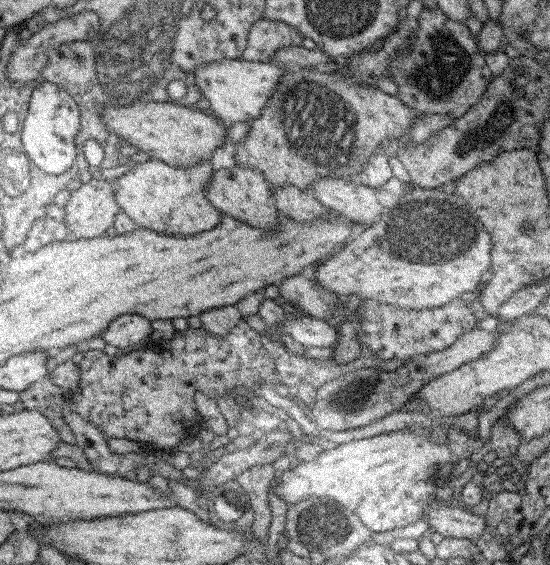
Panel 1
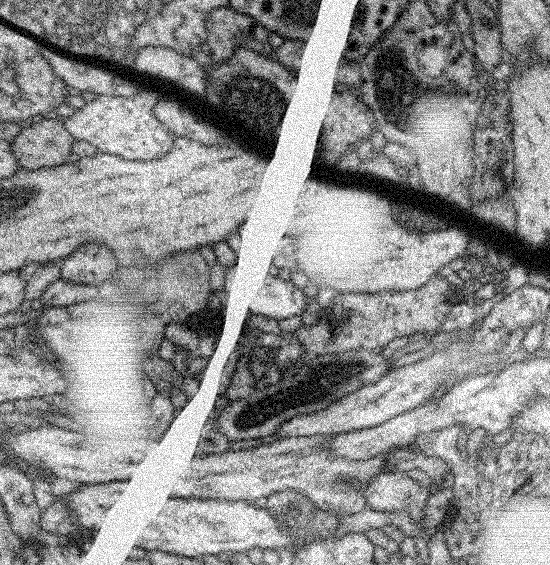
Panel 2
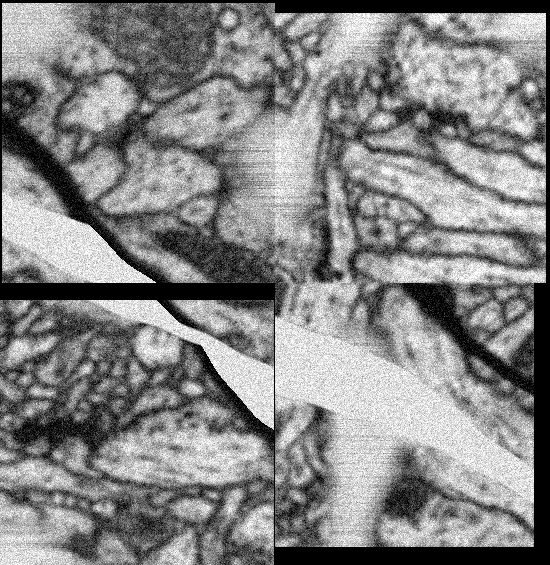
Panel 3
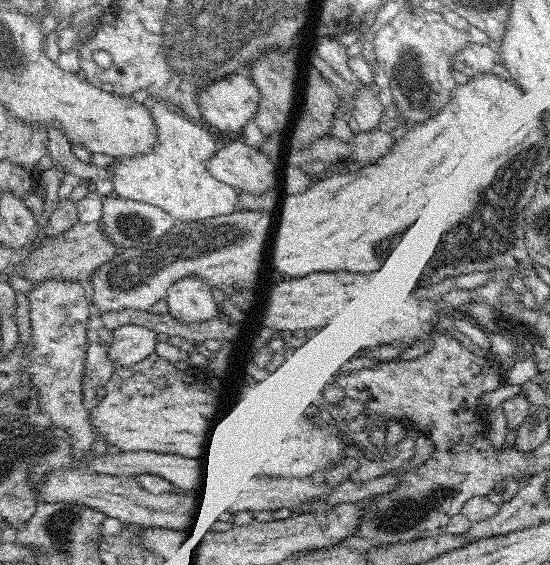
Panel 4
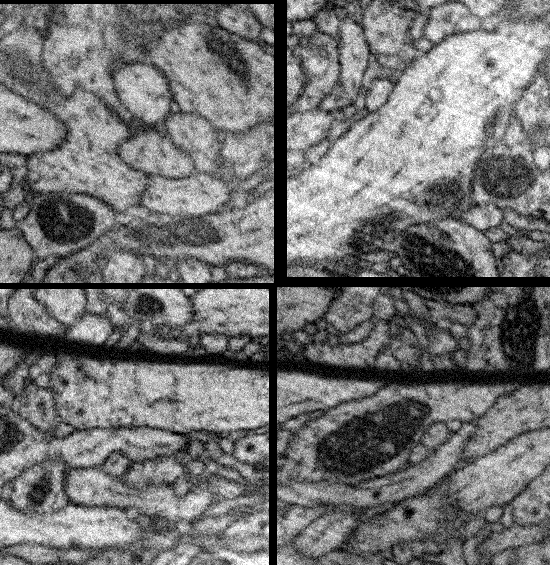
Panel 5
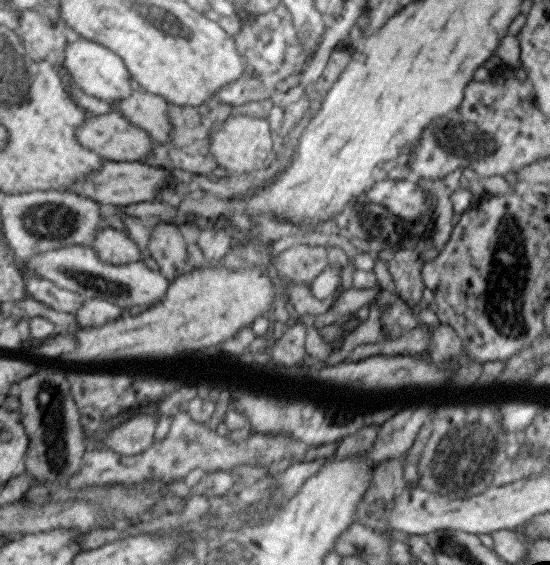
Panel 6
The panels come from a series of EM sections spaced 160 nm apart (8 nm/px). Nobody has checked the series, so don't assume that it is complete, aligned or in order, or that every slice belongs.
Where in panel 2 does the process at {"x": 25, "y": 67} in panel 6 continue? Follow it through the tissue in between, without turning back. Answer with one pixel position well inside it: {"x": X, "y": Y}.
{"x": 120, "y": 126}

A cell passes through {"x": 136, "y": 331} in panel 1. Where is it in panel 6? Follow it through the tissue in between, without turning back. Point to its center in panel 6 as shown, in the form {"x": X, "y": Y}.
{"x": 111, "y": 246}

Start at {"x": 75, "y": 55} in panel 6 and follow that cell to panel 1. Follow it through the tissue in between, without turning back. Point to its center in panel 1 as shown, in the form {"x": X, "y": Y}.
{"x": 237, "y": 90}

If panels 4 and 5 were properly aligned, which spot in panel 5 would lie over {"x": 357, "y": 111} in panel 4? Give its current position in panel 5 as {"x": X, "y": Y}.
{"x": 343, "y": 96}

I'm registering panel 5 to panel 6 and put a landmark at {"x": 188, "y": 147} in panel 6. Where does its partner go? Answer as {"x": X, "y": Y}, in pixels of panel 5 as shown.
{"x": 210, "y": 164}

